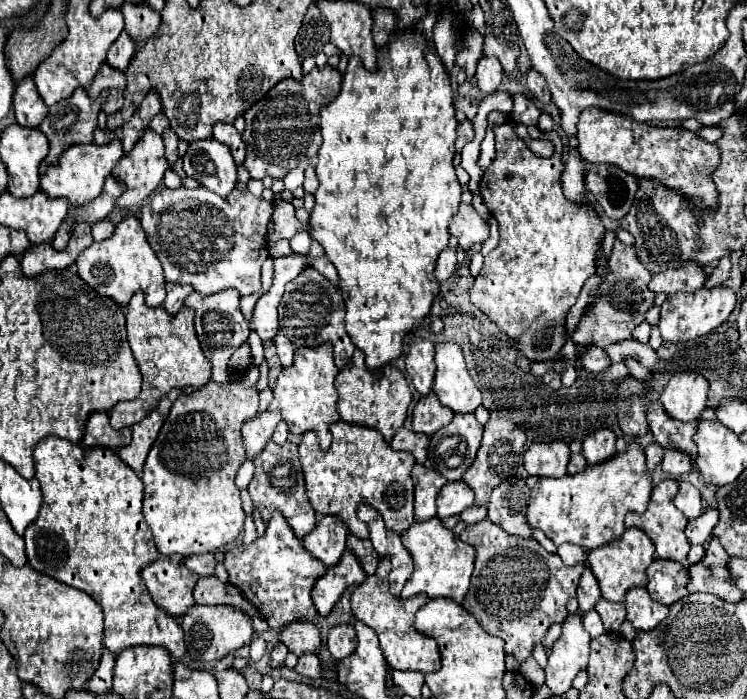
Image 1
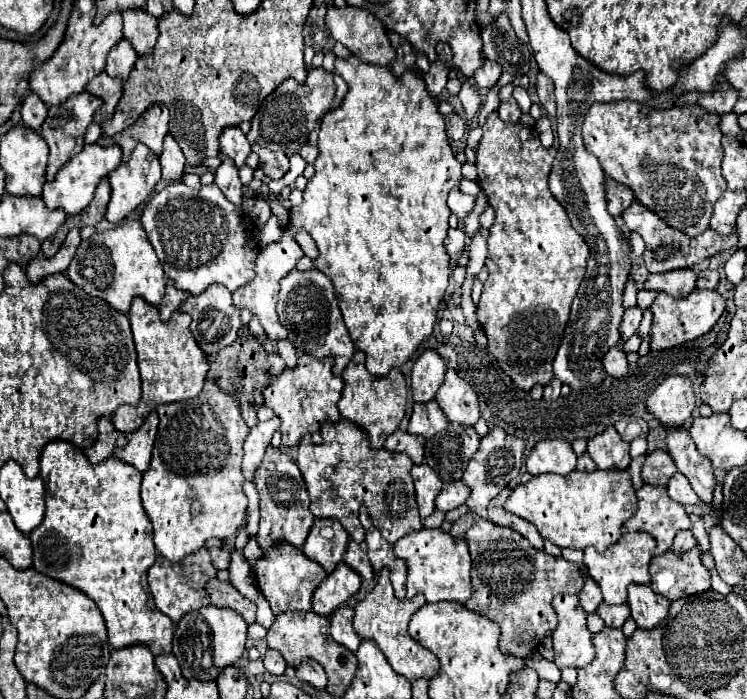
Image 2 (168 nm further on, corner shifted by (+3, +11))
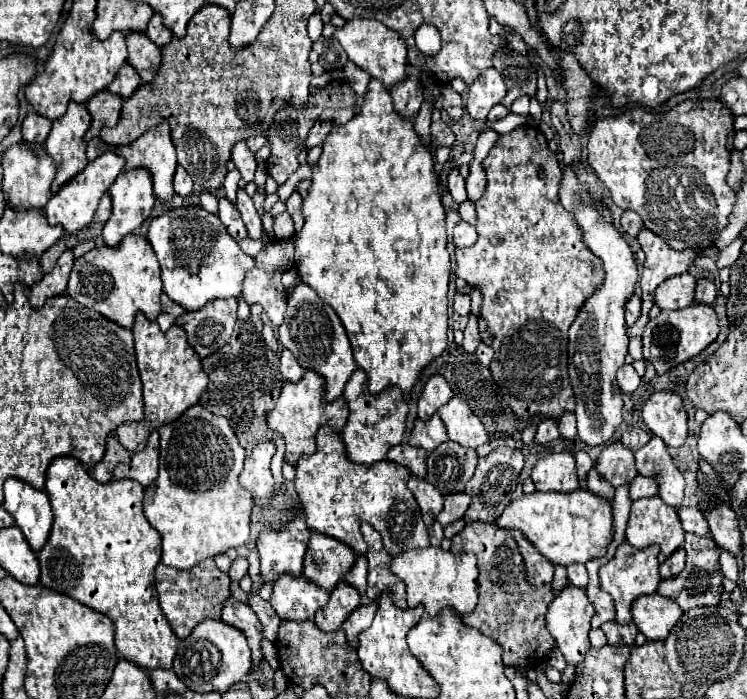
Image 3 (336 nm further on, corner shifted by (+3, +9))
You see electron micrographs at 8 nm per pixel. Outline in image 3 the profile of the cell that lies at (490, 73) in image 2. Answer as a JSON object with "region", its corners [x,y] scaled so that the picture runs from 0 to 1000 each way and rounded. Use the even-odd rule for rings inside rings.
{"region":[[[664,97],[648,100],[648,106],[643,106],[643,112],[627,126],[624,157],[629,169],[651,173],[651,166],[659,157],[659,152],[669,149],[677,132],[680,129],[677,129],[675,112],[667,100]]]}

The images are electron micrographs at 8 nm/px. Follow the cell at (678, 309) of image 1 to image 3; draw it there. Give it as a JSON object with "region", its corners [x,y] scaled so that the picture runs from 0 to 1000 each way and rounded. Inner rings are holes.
{"region":[[[926,435],[916,443],[886,443],[876,458],[870,458],[859,475],[862,512],[873,518],[878,535],[892,535],[897,526],[916,521],[918,515],[934,509],[948,498],[961,481],[961,455],[950,438]]]}

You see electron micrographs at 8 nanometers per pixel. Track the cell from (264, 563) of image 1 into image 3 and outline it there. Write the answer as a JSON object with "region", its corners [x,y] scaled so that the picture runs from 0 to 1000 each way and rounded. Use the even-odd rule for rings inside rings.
{"region":[[[372,827],[367,833],[364,870],[378,887],[418,887],[426,873],[439,864],[442,850],[418,838],[418,833],[407,833],[407,827]]]}

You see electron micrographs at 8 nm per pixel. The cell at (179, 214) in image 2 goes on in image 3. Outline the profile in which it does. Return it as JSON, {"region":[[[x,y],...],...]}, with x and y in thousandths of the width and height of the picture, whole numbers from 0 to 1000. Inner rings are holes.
{"region":[[[233,298],[220,303],[201,318],[198,343],[217,383],[220,418],[252,446],[289,426],[319,426],[327,392],[340,381],[340,369],[327,363],[316,343],[305,338],[295,312],[273,298]]]}

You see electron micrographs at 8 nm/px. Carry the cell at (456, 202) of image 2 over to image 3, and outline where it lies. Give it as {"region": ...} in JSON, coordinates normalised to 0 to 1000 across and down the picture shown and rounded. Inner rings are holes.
{"region":[[[605,237],[600,246],[600,272],[610,289],[624,286],[624,266],[621,263],[624,263],[624,258],[621,258],[621,252],[616,252],[613,237]]]}

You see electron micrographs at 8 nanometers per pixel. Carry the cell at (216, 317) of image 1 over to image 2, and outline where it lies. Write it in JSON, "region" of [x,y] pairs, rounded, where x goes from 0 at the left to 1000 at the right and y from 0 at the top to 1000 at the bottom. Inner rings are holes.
{"region":[[[284,406],[278,409],[270,421],[262,423],[252,423],[244,435],[241,435],[244,446],[252,446],[257,452],[257,464],[254,472],[265,489],[265,495],[276,504],[292,504],[300,495],[311,492],[311,486],[316,486],[319,481],[319,469],[321,469],[321,443],[313,438],[311,432],[311,418],[305,418],[305,412],[300,412],[297,406]]]}

